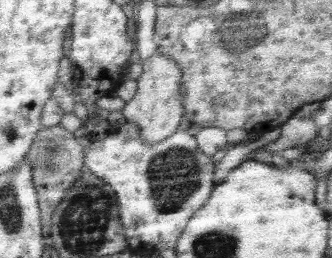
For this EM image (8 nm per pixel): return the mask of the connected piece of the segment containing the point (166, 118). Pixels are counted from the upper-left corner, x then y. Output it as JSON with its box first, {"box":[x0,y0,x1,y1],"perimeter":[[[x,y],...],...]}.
{"box":[122,49,184,144],"perimeter":[[[158,49],[143,63],[143,72],[137,79],[135,95],[125,101],[122,114],[128,123],[134,123],[141,131],[141,137],[148,144],[157,144],[176,133],[176,128],[184,116],[180,80],[183,80],[182,69],[176,60],[170,59]]]}

